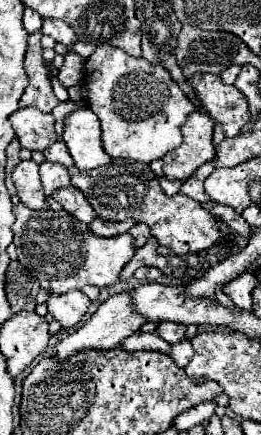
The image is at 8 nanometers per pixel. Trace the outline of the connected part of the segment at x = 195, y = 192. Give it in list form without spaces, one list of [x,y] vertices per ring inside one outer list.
[[[208,161],[208,163],[206,163],[206,165],[202,165],[202,167],[198,167],[198,171],[194,171],[194,173],[192,173],[192,177],[184,181],[184,185],[182,185],[182,191],[180,191],[180,193],[182,193],[182,195],[192,197],[194,201],[198,201],[198,203],[202,203],[202,205],[210,203],[210,197],[208,197],[208,195],[206,195],[206,191],[204,191],[204,179],[206,179],[212,171],[214,171],[212,161]]]

